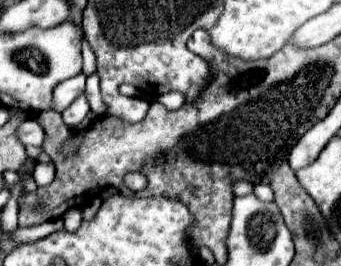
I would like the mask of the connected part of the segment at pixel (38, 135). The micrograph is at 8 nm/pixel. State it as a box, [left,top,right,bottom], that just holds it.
[16,119,44,147]

